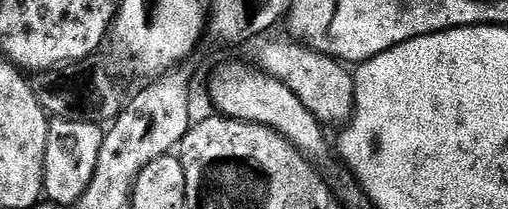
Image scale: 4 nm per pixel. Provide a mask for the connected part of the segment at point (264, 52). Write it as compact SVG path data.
M286 31L266 36L258 47L261 68L288 85L322 124L342 125L353 116L357 102L355 76L341 60L304 45Z

